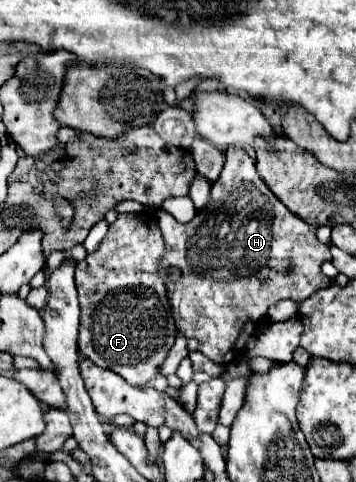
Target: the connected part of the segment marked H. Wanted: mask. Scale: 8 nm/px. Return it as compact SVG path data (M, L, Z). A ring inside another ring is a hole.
M228 147L226 165L212 185L212 195L208 209L196 213L190 223L178 223L170 213L158 209L158 225L162 229L166 241L166 253L162 257L162 265L172 263L180 271L180 279L172 279L166 273L166 287L172 307L172 317L176 327L186 337L198 337L200 351L218 365L228 365L234 361L246 347L250 335L256 331L256 319L252 317L252 307L244 305L244 301L260 299L260 321L272 303L282 299L292 299L302 303L314 291L328 287L332 279L322 275L320 265L330 259L330 249L316 239L316 227L306 225L300 217L294 217L266 187L266 183L258 177L254 161L240 147ZM254 267L260 267L272 285L260 287L260 273L254 273Z

